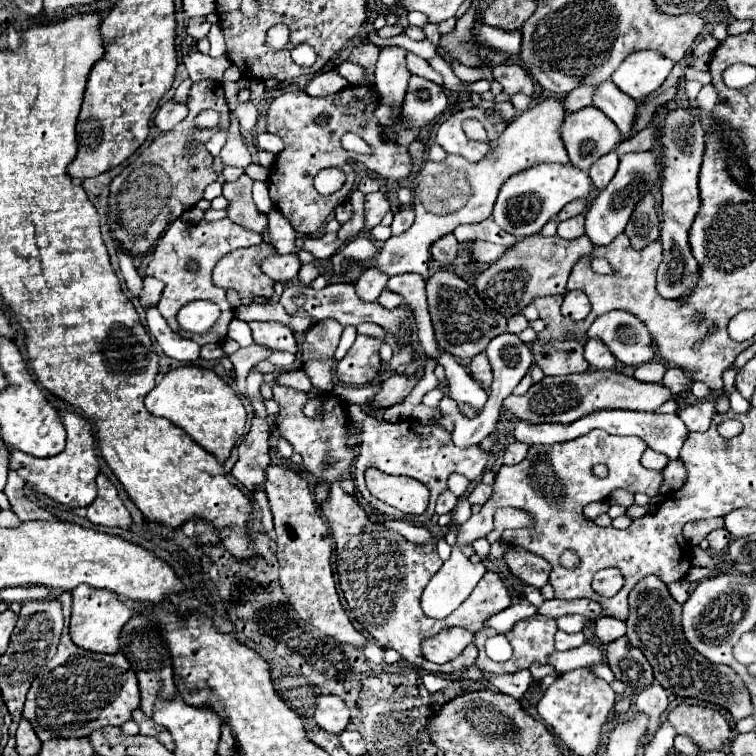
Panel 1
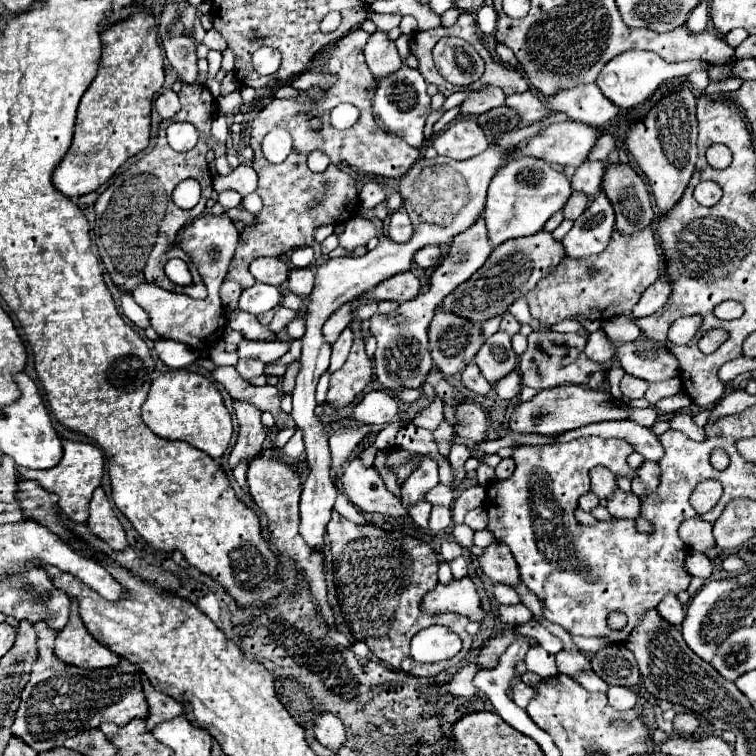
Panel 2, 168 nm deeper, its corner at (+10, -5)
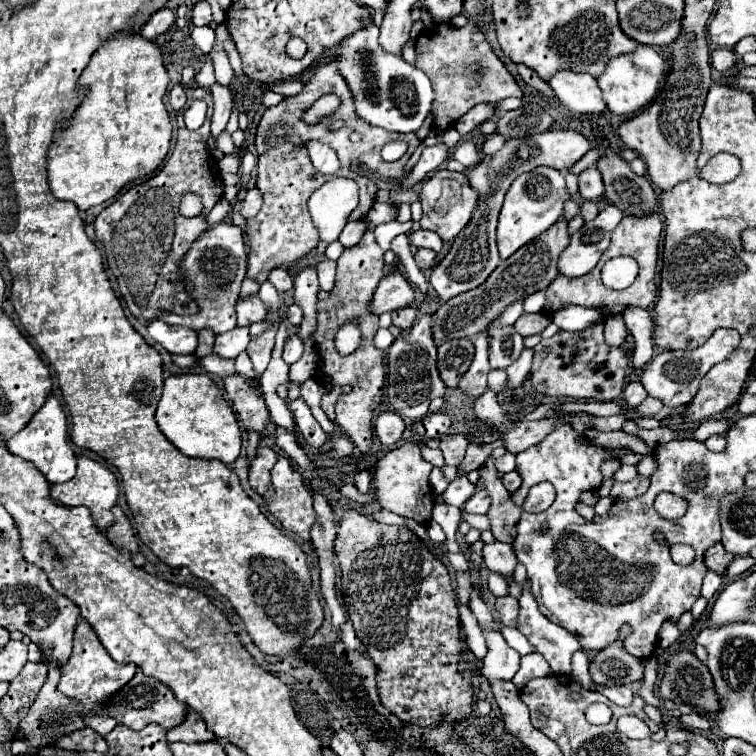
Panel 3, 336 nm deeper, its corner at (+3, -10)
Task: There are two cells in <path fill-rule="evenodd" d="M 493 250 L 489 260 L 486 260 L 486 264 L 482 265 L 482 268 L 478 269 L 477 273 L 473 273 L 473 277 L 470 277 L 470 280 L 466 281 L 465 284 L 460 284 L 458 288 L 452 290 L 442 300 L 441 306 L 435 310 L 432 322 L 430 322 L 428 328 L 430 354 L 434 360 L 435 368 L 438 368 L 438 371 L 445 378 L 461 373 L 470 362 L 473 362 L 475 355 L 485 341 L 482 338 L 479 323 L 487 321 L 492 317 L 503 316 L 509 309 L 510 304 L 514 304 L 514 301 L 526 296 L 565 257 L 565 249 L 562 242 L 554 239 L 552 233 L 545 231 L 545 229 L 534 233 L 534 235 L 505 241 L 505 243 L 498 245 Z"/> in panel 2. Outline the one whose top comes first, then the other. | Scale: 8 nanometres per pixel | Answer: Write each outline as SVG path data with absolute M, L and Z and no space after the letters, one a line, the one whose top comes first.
M545 229L534 235L505 241L493 250L489 260L486 260L486 264L482 265L477 273L473 273L470 280L465 284L460 284L442 300L441 309L443 311L478 324L492 317L503 316L510 304L514 304L514 301L526 296L565 257L562 242L554 239L552 233Z
M441 306L435 310L428 328L428 335L430 354L434 360L434 366L445 378L461 373L470 362L473 362L475 355L485 341L482 338L481 326L478 323L473 323L473 321L443 311Z

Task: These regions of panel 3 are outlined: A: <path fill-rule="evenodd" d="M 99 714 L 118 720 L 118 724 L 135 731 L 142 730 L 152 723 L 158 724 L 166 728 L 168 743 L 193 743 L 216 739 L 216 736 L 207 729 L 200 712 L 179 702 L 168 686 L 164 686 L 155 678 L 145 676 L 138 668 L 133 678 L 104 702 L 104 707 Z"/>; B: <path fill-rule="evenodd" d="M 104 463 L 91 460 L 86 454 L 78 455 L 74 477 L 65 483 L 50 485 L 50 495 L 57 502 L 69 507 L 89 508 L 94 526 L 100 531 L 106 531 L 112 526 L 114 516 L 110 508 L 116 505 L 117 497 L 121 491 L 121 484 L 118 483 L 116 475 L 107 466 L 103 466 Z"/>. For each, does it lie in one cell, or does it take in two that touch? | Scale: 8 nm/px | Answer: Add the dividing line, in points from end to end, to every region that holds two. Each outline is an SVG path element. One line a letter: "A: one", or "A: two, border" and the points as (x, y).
A: two, border (187, 706), (181, 720), (166, 730)
B: one

